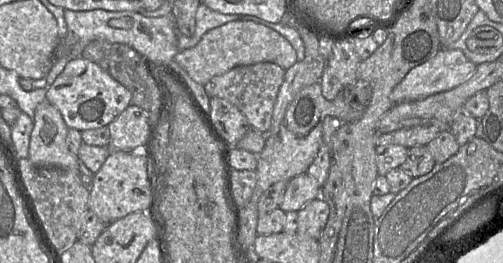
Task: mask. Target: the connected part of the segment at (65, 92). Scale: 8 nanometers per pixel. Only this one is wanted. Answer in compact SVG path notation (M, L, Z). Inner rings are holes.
M78 56L69 59L64 70L47 89L46 100L59 110L68 128L84 131L108 126L110 122L131 104L132 93L99 65L82 56Z

